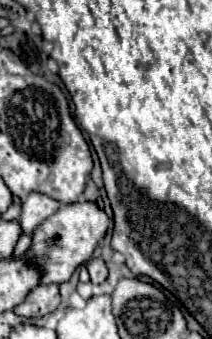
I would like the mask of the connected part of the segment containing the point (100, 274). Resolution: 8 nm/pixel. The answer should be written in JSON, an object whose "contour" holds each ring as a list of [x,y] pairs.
{"contour":[[[94,258],[88,262],[88,272],[90,272],[90,278],[94,284],[100,284],[106,280],[108,276],[108,268],[106,268],[106,262],[102,258]]]}

